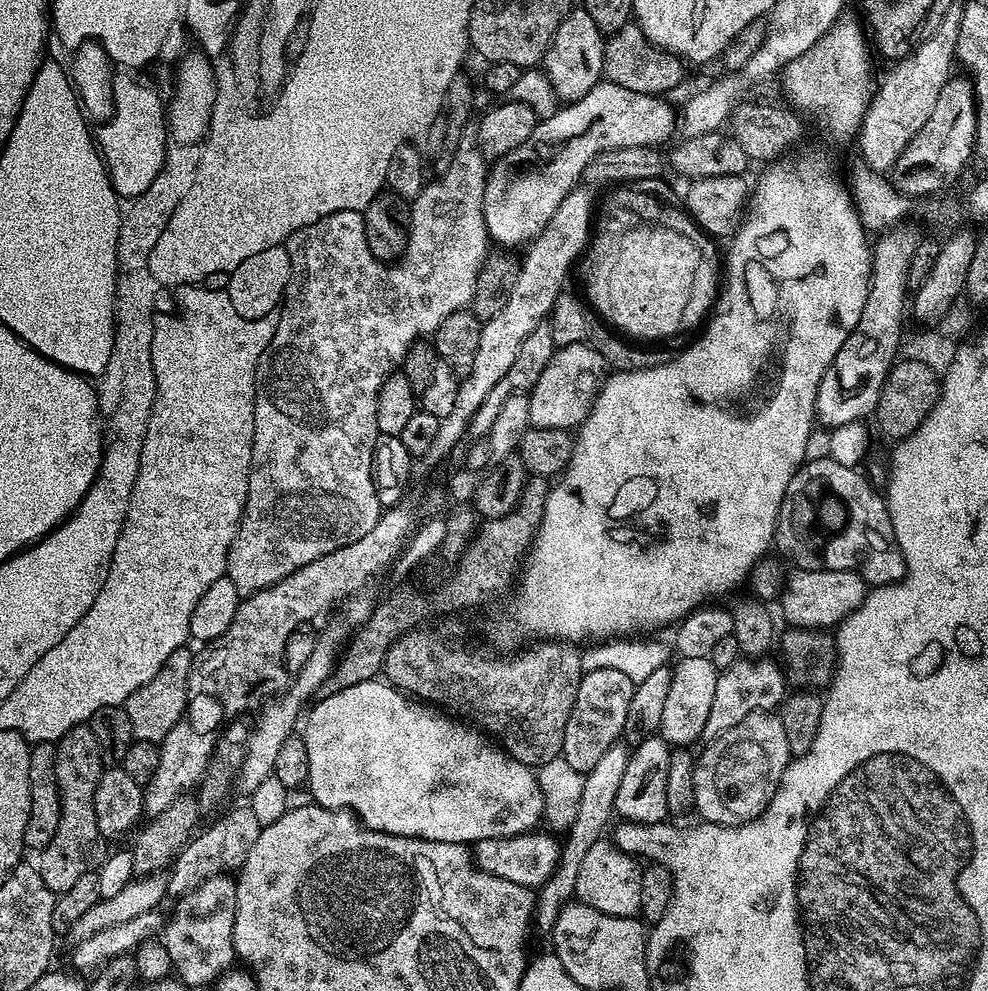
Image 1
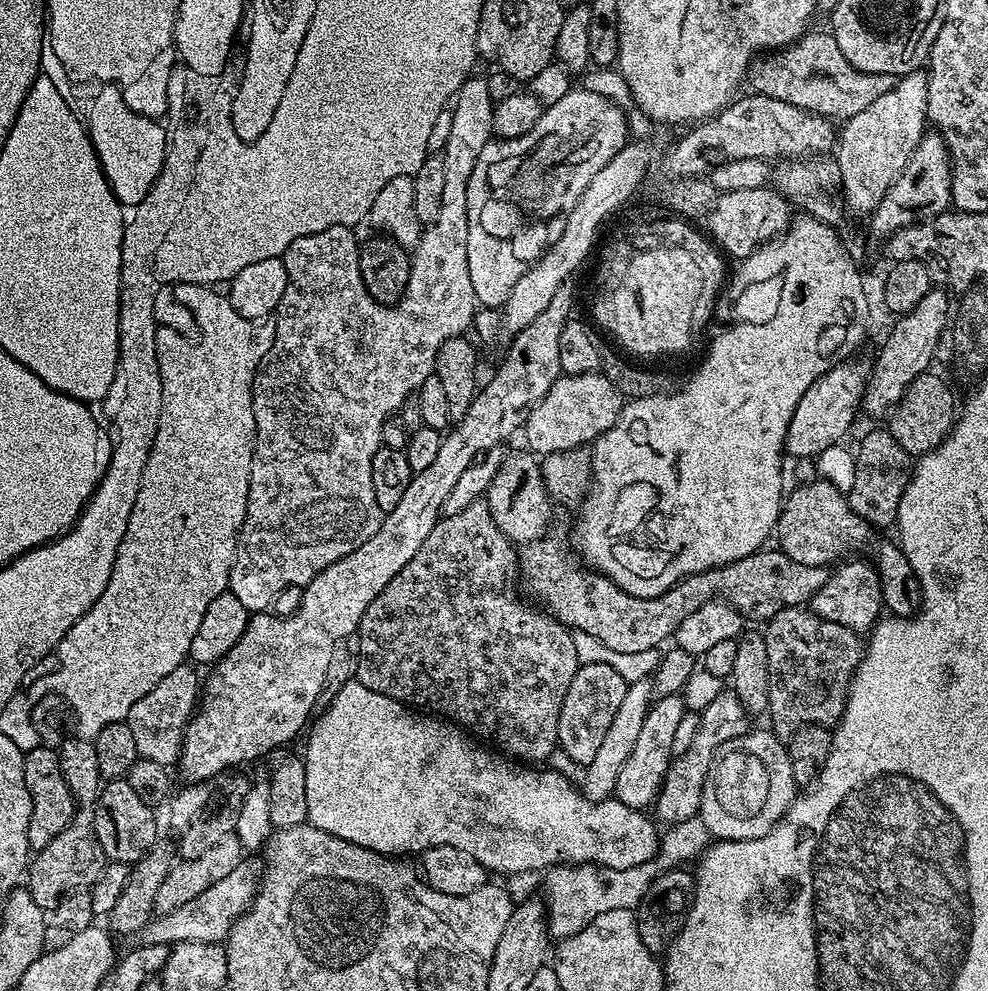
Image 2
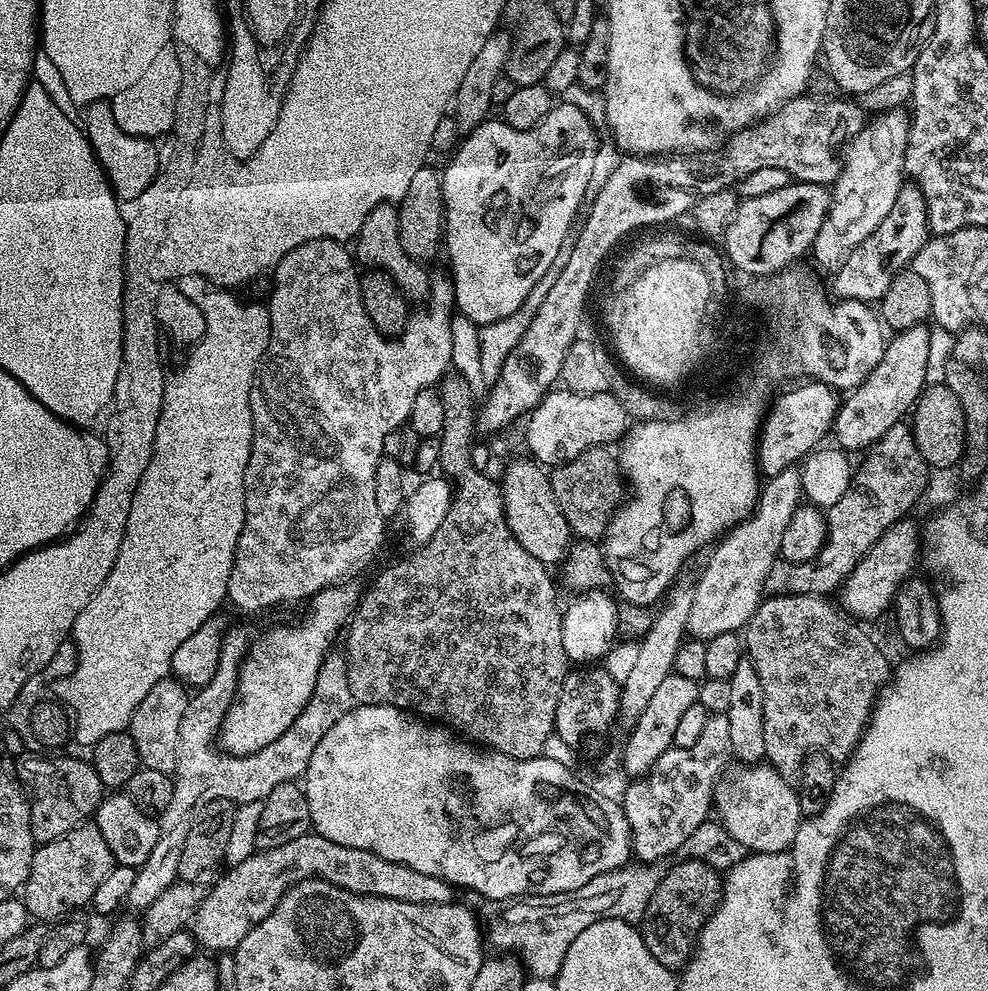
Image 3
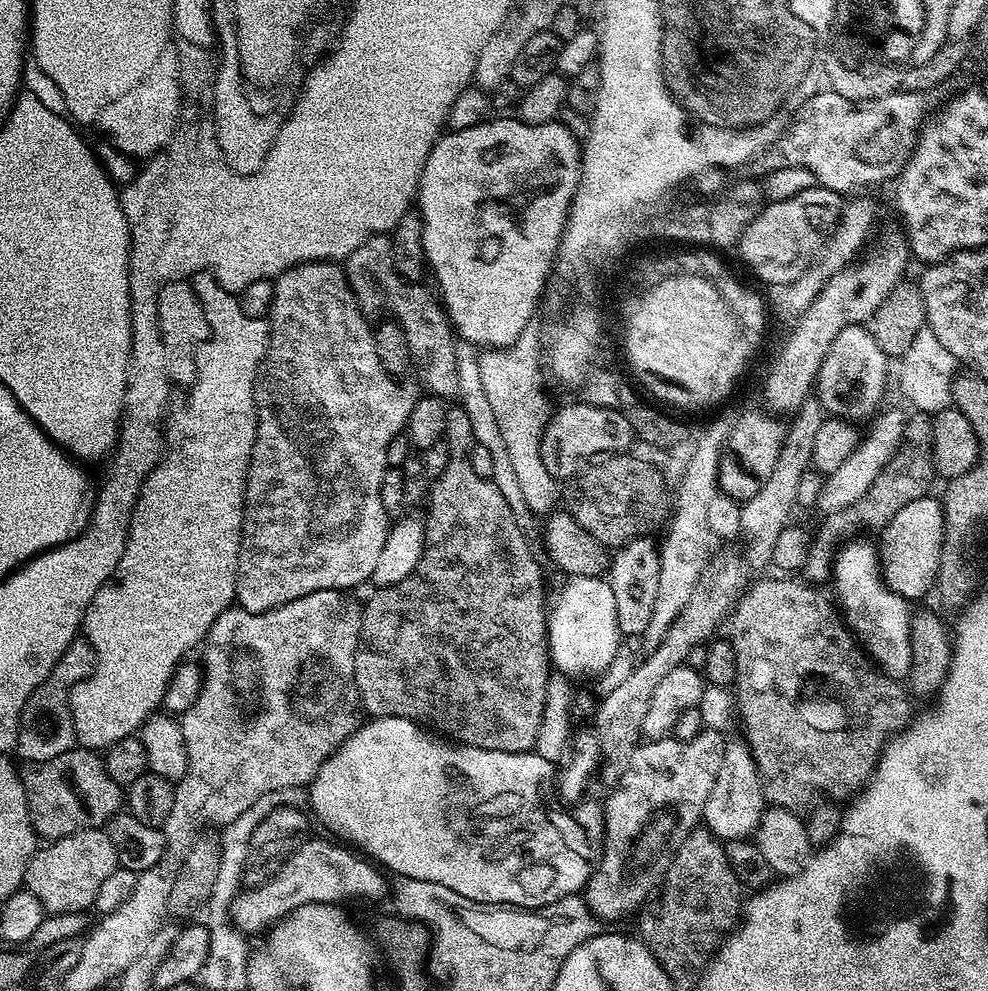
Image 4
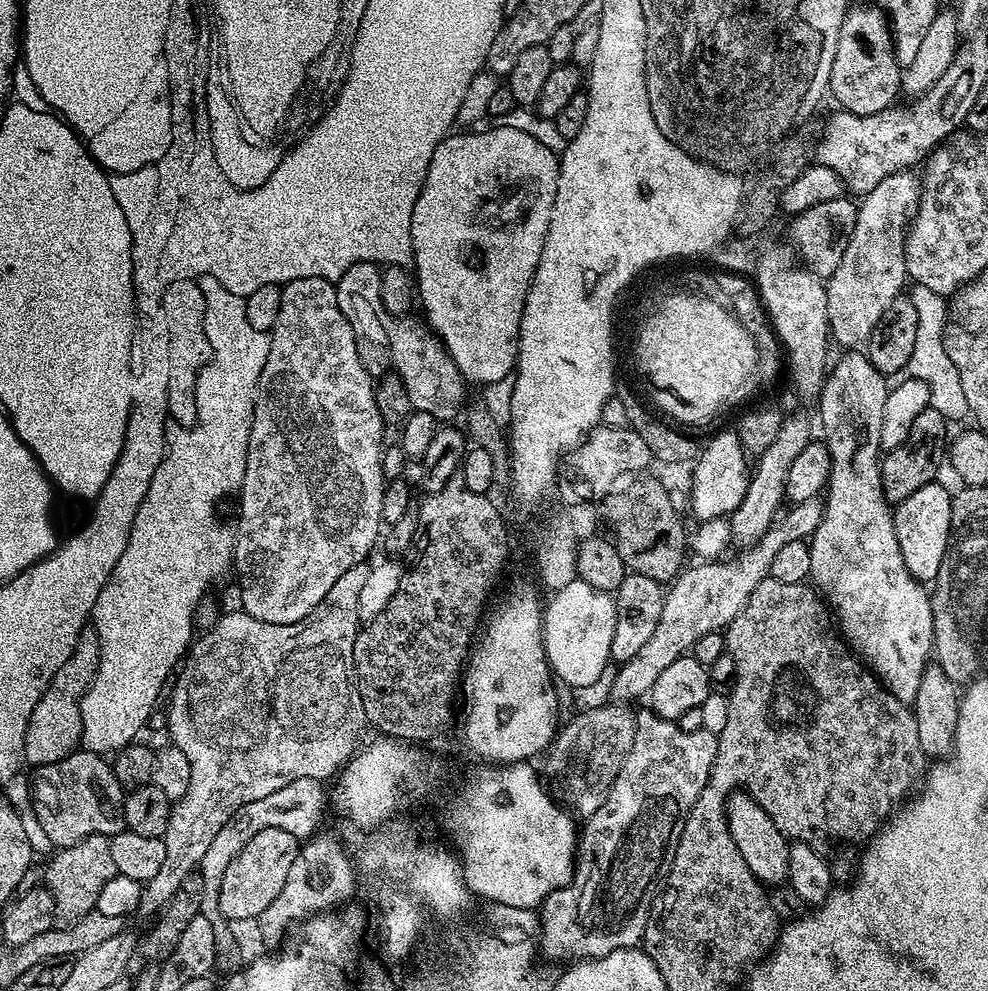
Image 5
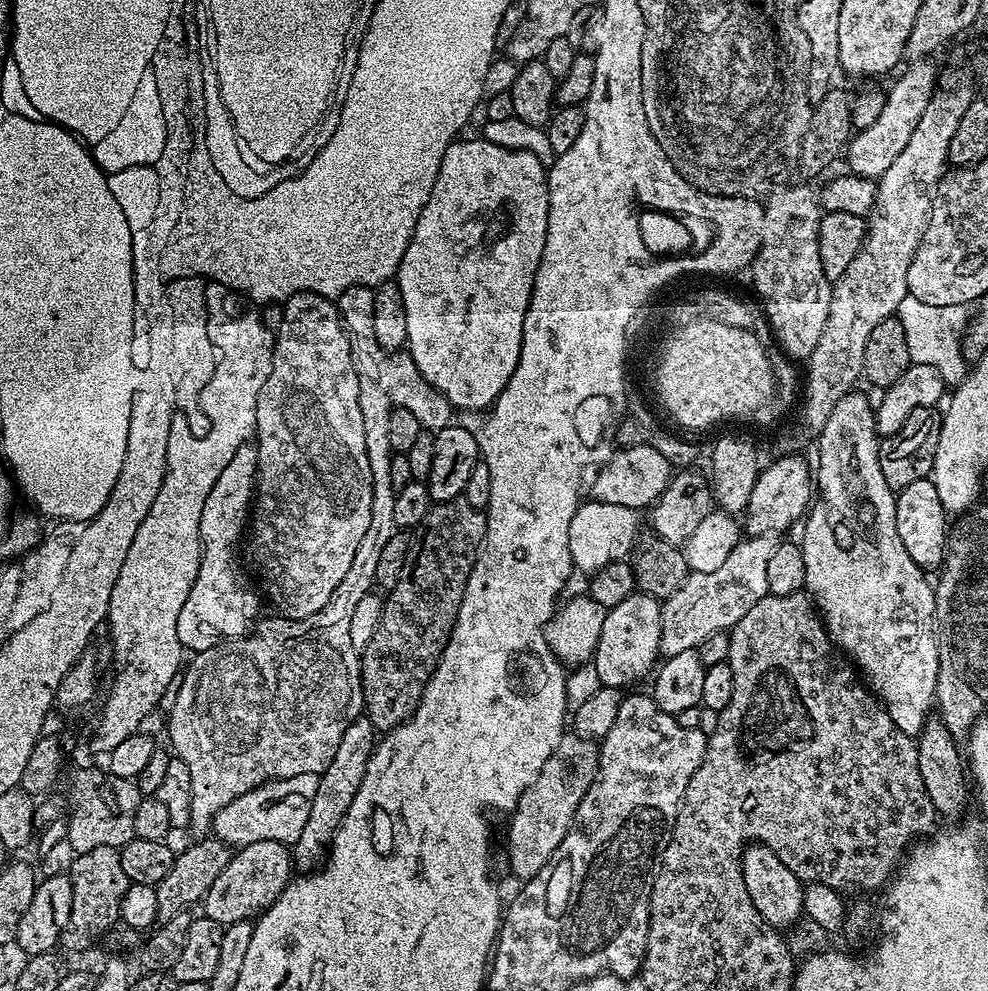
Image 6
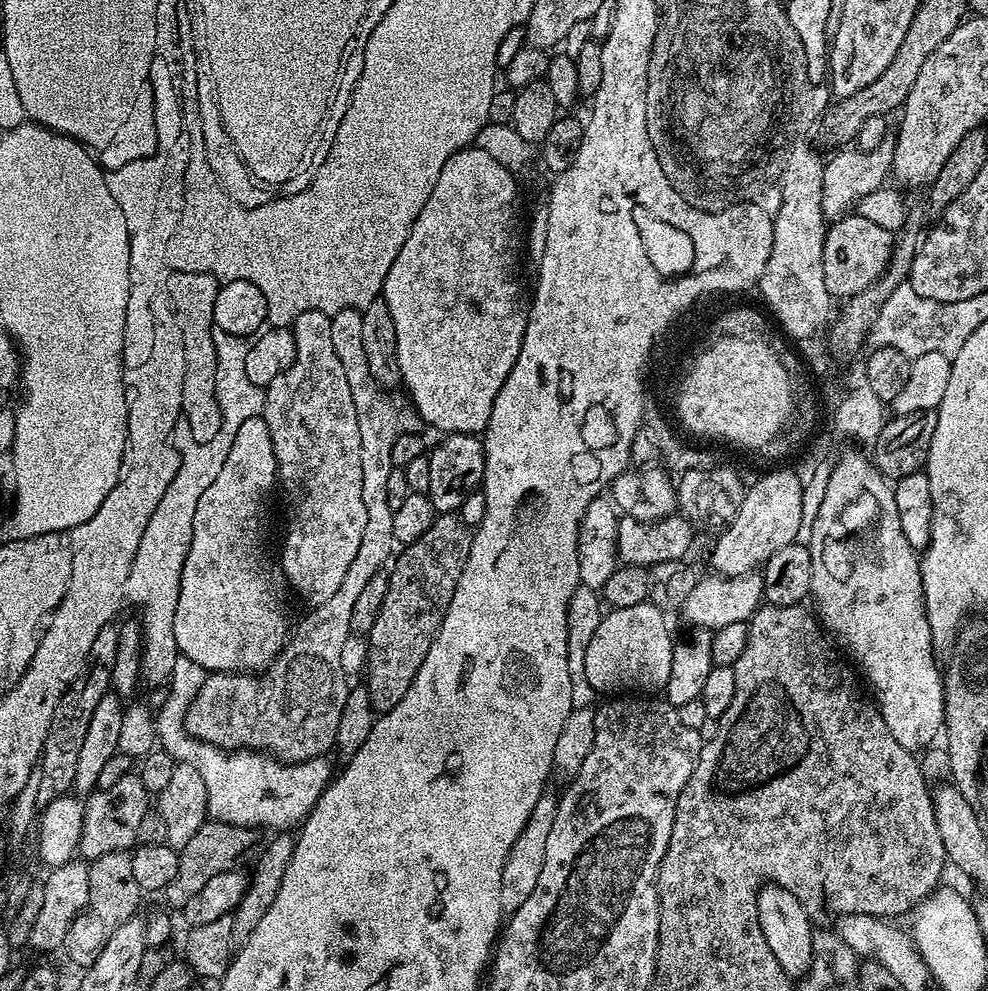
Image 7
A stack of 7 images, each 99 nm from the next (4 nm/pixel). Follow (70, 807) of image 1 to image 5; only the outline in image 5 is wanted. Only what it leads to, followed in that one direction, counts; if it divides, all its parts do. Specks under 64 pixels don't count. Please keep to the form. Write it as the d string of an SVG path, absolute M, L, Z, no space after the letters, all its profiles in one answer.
M91 836L74 846L59 849L55 855L52 861L47 861L42 884L54 898L57 917L64 924L73 924L75 920L96 911L102 886L106 886L106 882L117 875L114 858L110 854L110 839L106 836Z

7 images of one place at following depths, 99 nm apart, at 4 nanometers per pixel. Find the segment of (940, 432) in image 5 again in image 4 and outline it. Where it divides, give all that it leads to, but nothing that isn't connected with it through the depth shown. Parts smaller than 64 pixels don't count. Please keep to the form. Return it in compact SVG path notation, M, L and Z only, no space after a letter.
M913 411L906 422L904 443L900 445L894 458L886 462L882 474L874 478L874 486L870 486L870 490L866 490L866 494L858 498L858 502L837 512L829 512L823 517L820 533L815 533L812 549L802 569L805 581L816 586L823 585L823 580L833 575L834 561L841 542L855 537L859 533L856 532L859 528L883 530L890 522L890 518L894 518L894 514L902 510L902 506L907 506L909 502L918 502L918 498L927 496L933 491L932 480L937 479L937 474L932 461L932 421L933 417L929 413Z

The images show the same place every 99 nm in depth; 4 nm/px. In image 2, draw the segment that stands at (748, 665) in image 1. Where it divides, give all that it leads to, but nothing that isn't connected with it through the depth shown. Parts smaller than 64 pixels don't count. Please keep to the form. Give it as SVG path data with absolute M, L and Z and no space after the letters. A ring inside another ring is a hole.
M724 690L718 694L714 702L700 712L700 729L694 734L694 742L690 742L690 750L686 754L675 757L668 767L664 785L654 805L654 816L661 825L671 826L694 818L700 810L702 790L706 786L706 778L710 774L710 766L714 762L714 754L726 742L738 738L747 731L749 713L744 704L732 690ZM664 823L664 824L663 824Z

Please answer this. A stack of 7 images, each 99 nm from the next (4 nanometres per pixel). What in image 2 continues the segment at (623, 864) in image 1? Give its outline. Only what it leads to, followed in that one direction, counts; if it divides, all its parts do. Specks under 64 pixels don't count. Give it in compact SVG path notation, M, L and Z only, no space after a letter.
M699 815L694 818L688 818L686 822L671 825L663 833L660 841L660 850L652 860L646 861L642 866L630 866L629 868L604 868L601 864L577 864L575 866L557 866L547 873L548 888L550 898L548 897L548 931L557 941L565 940L567 936L578 934L598 914L606 914L606 910L622 910L639 908L640 903L644 901L644 895L650 890L656 877L663 872L670 872L679 869L687 860L691 862L699 861L700 857L708 851L710 847L710 837L706 830L706 822L702 822Z

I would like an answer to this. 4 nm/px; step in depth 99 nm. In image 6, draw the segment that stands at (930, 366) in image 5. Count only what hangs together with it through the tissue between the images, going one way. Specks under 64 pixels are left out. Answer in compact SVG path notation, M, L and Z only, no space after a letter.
M910 295L902 298L898 311L902 330L906 330L906 342L910 346L910 358L913 364L934 366L938 374L942 374L944 383L948 386L961 384L970 371L969 361L964 361L965 349L962 347L970 328L968 312L970 308L966 304L930 306L927 302L918 302L918 298Z

